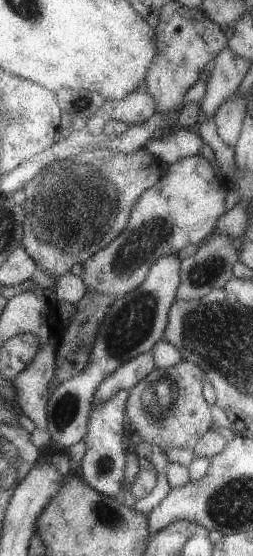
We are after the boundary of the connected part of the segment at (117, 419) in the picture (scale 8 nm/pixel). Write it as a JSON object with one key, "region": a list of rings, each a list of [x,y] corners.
{"region":[[[121,389],[111,395],[105,402],[92,405],[84,441],[87,450],[79,462],[81,480],[99,494],[121,500],[121,490],[124,488],[124,470],[126,461],[123,433],[126,431],[125,407],[130,390]]]}

